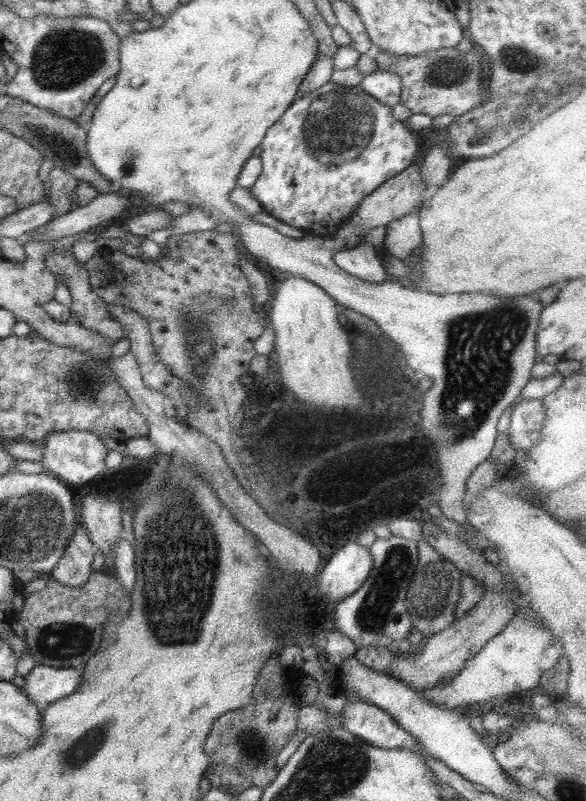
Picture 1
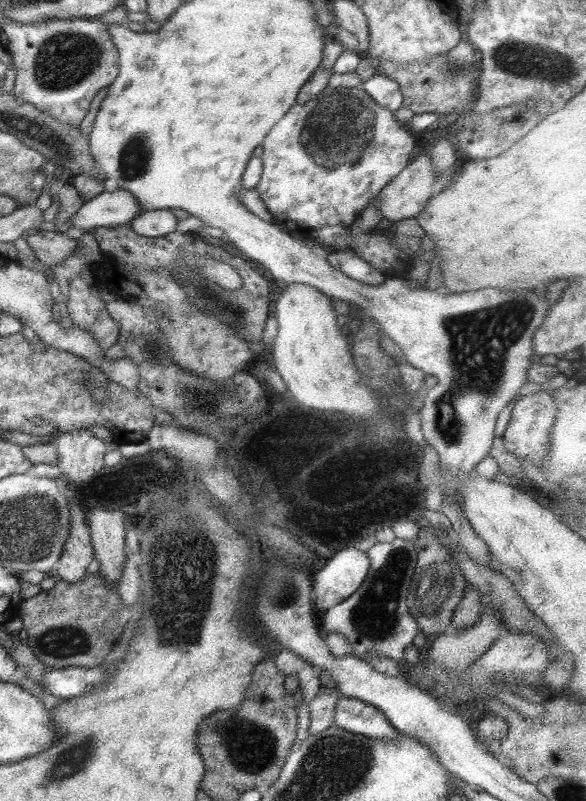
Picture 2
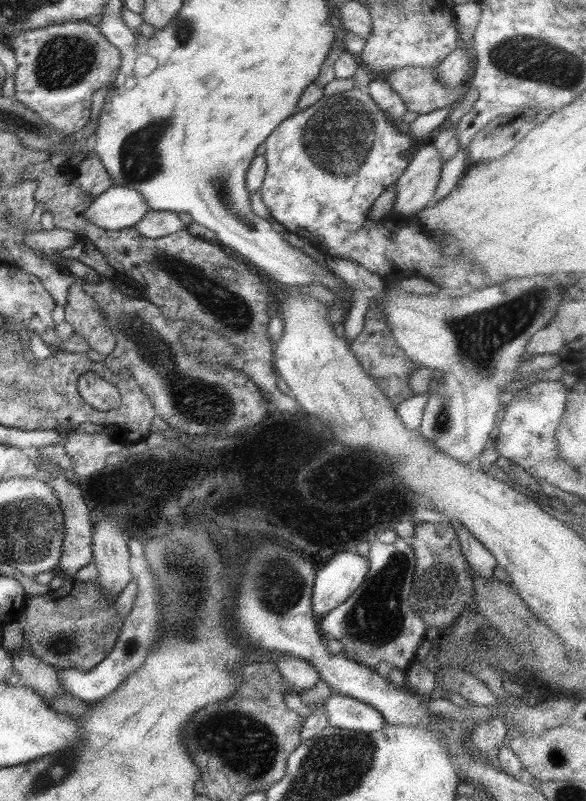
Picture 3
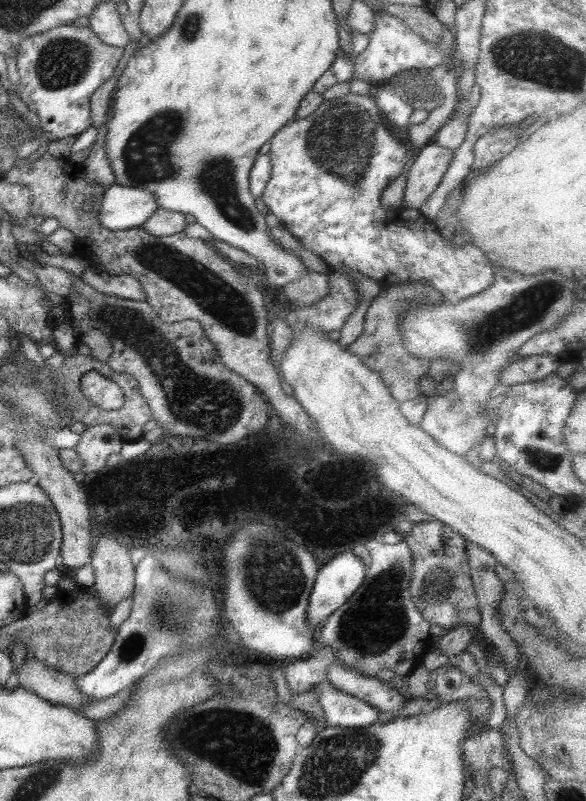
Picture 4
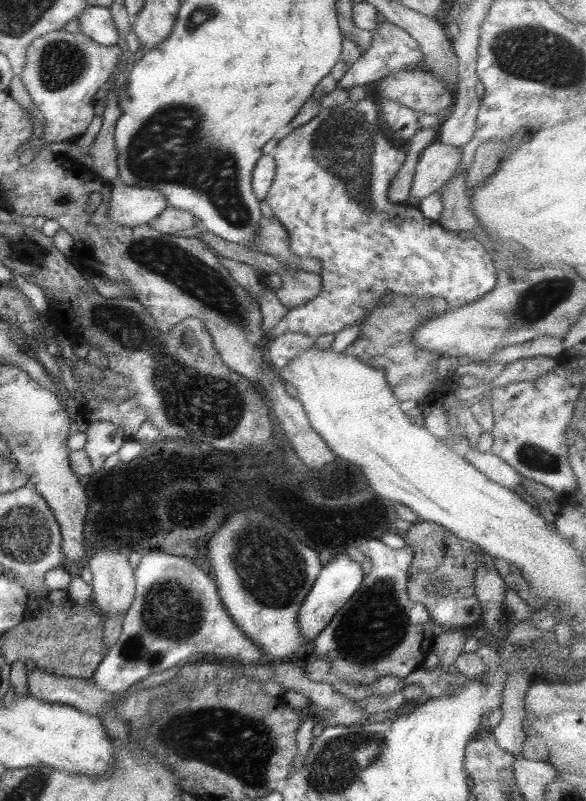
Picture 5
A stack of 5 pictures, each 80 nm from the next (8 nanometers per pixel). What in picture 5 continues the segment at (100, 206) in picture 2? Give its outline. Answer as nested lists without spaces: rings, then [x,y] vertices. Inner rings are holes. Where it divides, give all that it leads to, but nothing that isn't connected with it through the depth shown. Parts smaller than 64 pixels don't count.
[[[121,182],[110,183],[110,188],[106,218],[118,225],[147,224],[168,206],[158,190],[130,187]]]

